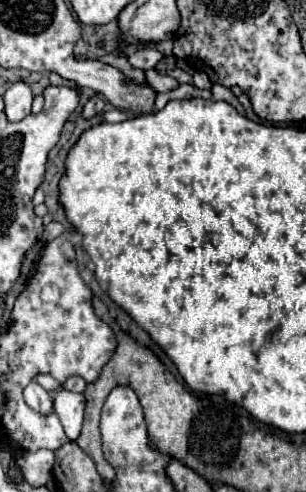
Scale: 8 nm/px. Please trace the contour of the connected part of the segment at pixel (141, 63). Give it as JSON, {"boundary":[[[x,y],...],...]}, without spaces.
{"boundary":[[[142,47],[142,49],[138,49],[136,53],[132,53],[132,55],[128,57],[128,61],[134,68],[148,71],[148,69],[154,69],[154,65],[156,65],[162,57],[164,57],[164,55],[162,55],[156,47]]]}

